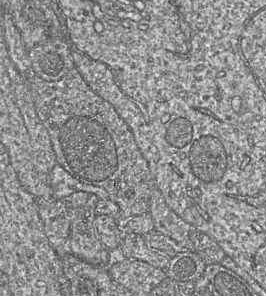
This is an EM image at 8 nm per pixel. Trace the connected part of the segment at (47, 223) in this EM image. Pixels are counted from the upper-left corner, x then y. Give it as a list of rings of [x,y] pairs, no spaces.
[[[80,191],[63,198],[56,198],[41,207],[41,222],[46,237],[60,256],[75,256],[97,265],[108,263],[108,249],[99,240],[94,227],[97,214],[95,203],[98,197],[87,191]]]

